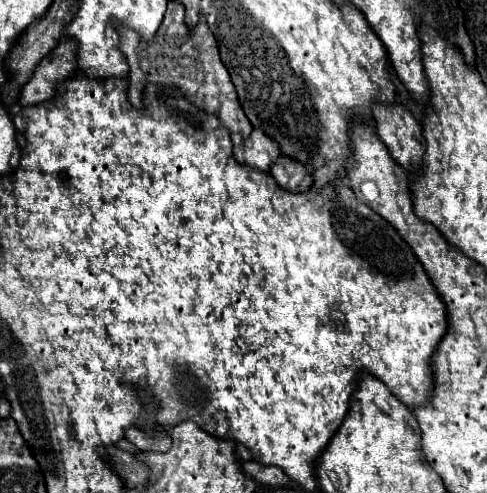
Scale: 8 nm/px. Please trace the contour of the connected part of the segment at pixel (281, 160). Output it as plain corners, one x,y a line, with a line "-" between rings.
278,156
278,160
270,166
270,174
290,192
304,192
312,186
312,174
306,170
306,166
288,156

